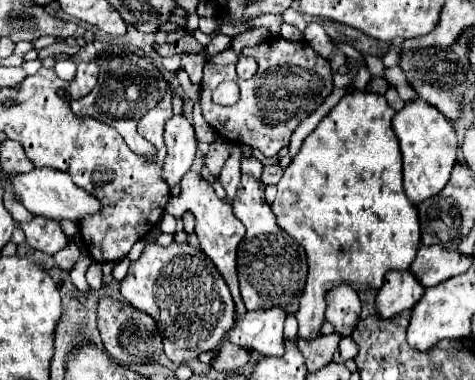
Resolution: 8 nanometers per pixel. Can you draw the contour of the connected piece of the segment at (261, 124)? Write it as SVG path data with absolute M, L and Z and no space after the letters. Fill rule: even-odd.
M270 36L262 44L244 48L244 56L252 56L258 62L258 70L250 80L238 80L236 62L238 54L232 48L222 50L216 56L210 56L204 66L204 78L200 84L202 96L202 114L206 122L216 130L218 136L234 144L248 144L258 148L266 158L274 158L288 142L294 128L310 116L324 98L334 90L332 74L330 88L312 88L318 82L322 66L328 64L326 58L316 54L306 42L290 42L282 36ZM222 80L234 80L240 86L240 100L234 106L214 104L212 92Z

